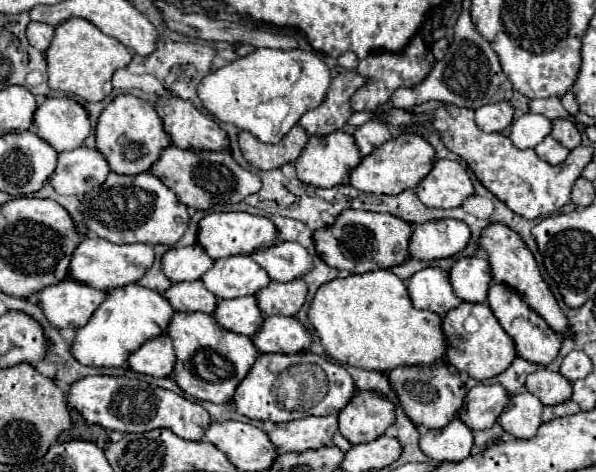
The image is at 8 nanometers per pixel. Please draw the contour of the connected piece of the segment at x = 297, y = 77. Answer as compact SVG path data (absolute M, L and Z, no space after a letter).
M254 49L250 55L206 75L198 85L198 95L218 121L250 131L262 143L280 143L306 111L316 109L326 99L330 83L332 75L320 53Z

